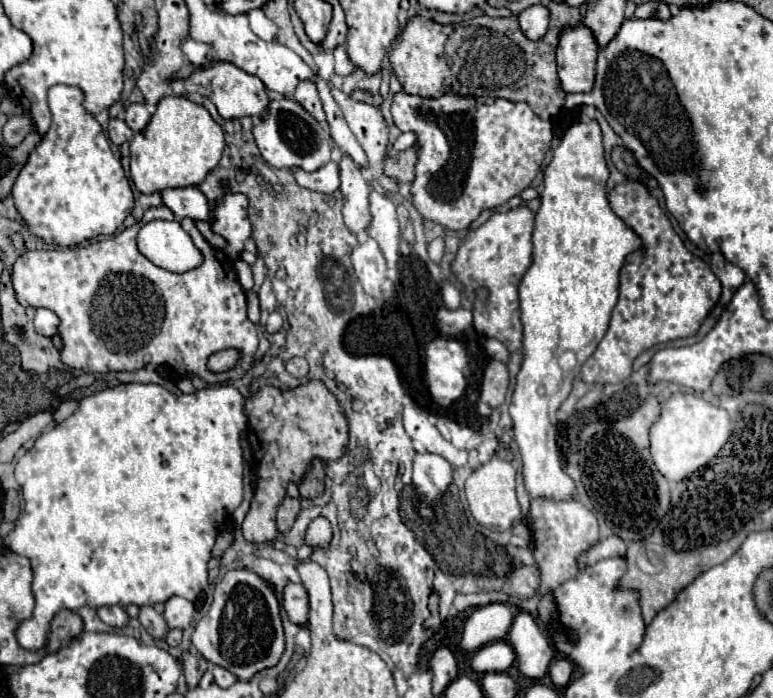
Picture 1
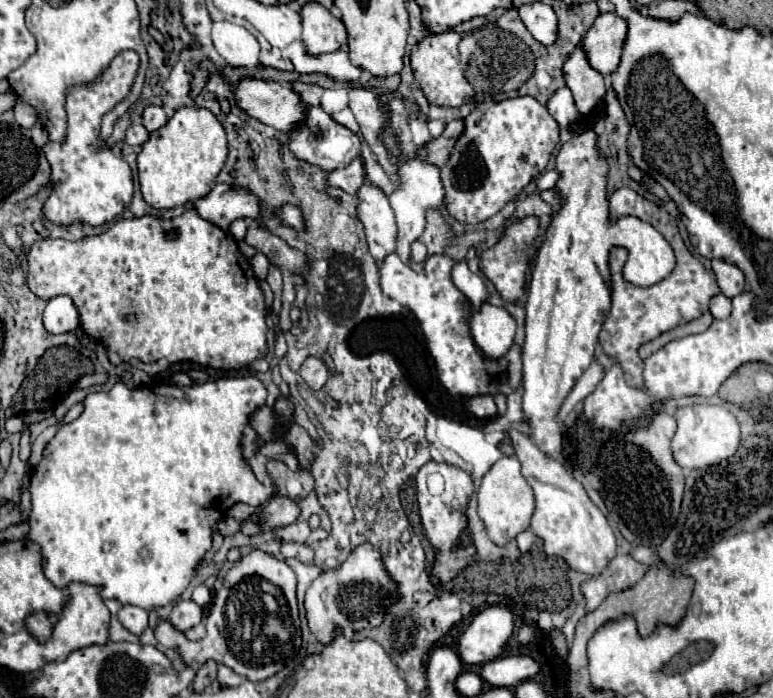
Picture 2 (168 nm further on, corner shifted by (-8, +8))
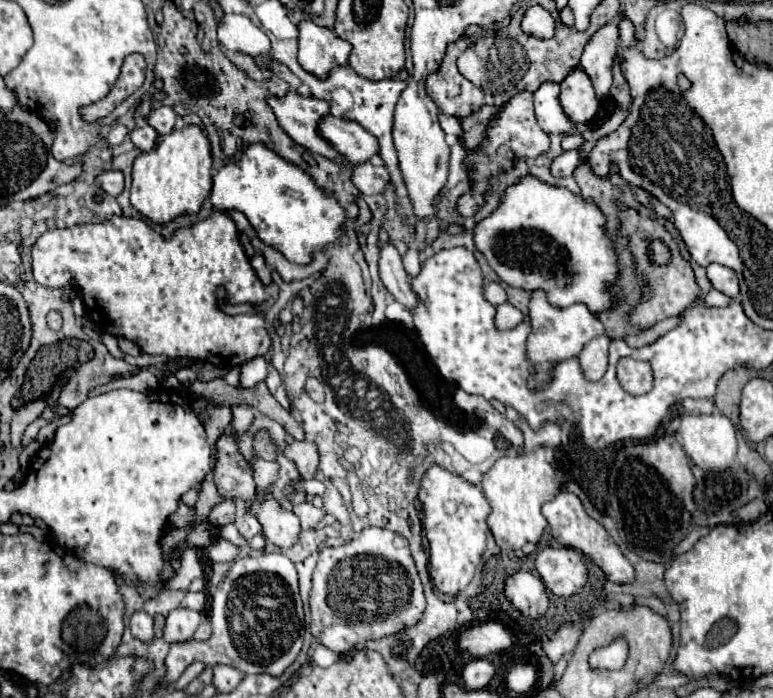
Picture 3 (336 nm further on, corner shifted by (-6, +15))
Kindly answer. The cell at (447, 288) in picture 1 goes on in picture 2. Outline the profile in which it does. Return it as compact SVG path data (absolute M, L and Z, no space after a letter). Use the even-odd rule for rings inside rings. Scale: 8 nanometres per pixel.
M457 262L453 266L453 282L471 300L471 304L481 306L489 300L489 290L485 282L477 274L473 274L465 262Z

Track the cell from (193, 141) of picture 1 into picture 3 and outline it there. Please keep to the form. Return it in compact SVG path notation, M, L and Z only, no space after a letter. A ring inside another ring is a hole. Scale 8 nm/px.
M183 125L181 129L173 129L169 135L157 137L153 151L143 151L133 163L133 185L131 185L131 205L151 219L155 225L169 223L173 217L183 213L197 213L201 203L211 193L211 167L213 167L213 147L209 137L203 133L199 125Z

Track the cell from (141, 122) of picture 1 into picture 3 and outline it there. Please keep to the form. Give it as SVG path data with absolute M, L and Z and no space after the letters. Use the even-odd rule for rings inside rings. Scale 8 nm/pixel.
M161 105L159 109L153 109L147 117L147 123L159 133L159 135L167 135L173 131L175 127L175 121L177 121L177 113L171 109L171 107L165 107Z

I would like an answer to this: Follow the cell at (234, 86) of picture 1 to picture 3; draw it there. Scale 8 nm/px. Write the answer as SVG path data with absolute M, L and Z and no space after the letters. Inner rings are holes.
M295 91L285 93L283 97L269 95L267 103L271 105L281 129L299 145L307 147L313 153L325 155L333 161L341 161L341 155L333 151L325 139L317 133L317 123L323 115L329 113L329 105L311 95L301 95Z

